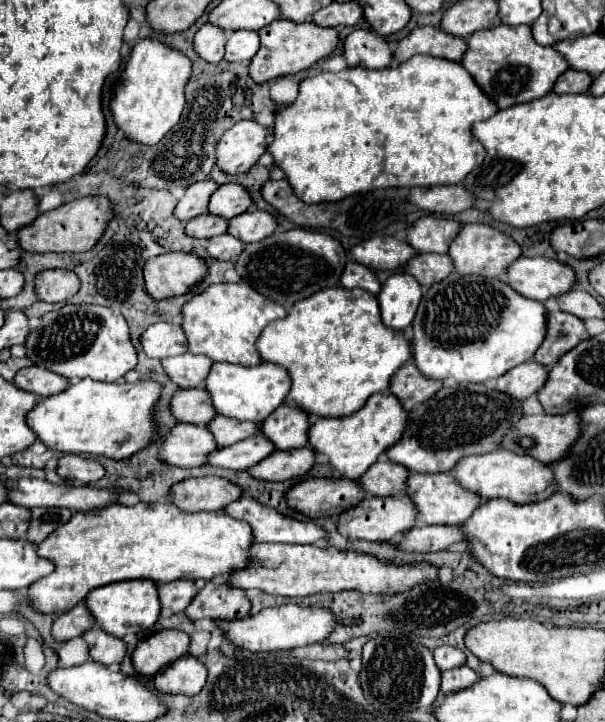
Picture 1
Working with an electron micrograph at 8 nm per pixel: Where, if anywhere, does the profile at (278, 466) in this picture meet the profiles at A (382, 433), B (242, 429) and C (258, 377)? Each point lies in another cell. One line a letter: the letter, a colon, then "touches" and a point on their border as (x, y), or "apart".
A: touches (313, 450)
B: apart
C: apart

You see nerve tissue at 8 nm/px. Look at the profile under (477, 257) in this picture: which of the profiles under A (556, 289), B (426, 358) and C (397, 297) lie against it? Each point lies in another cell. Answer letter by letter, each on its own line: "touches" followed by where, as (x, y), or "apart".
A: touches (509, 265)
B: touches (478, 275)
C: apart

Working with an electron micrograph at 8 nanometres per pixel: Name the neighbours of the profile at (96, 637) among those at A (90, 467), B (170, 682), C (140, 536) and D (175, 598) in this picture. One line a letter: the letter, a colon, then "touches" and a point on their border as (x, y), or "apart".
A: apart
B: apart
C: apart
D: apart

